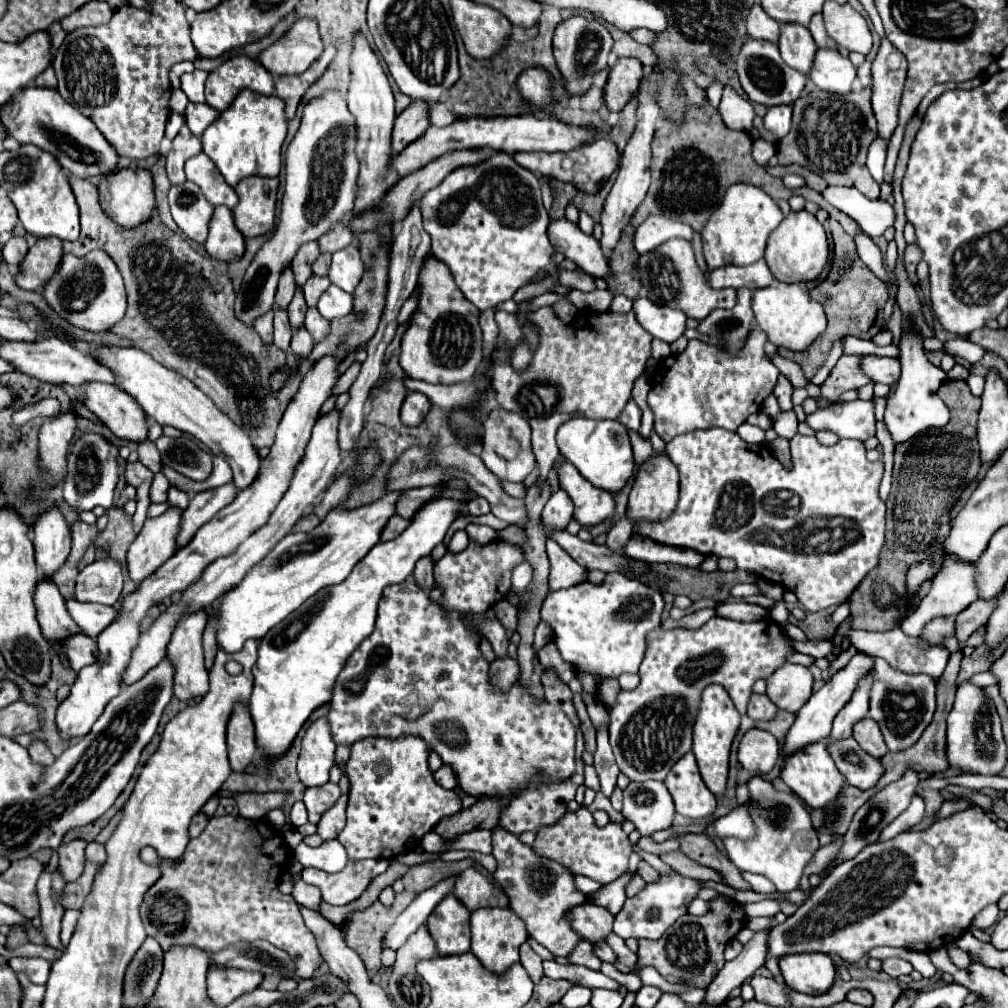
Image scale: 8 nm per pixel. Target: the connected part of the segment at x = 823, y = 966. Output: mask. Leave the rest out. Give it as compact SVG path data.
M786 955L780 961L780 969L788 987L806 995L824 995L834 979L836 967L828 955Z

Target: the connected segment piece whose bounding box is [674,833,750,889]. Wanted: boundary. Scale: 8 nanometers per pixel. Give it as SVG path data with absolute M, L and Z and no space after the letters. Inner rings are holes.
M676 833L674 837L678 839L680 851L686 857L690 857L692 861L696 861L700 865L706 865L706 867L720 871L730 887L750 889L750 885L742 879L742 875L734 867L734 863L726 855L722 855L706 835L702 835L702 833L700 835L698 833Z

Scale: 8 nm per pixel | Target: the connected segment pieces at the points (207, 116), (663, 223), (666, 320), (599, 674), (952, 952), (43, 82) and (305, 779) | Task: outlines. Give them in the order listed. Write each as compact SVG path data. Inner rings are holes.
M188 103L186 109L186 121L188 121L188 129L200 137L204 133L204 129L218 119L218 111L214 111L212 107L208 107L206 103Z
M650 215L650 219L646 219L638 227L638 231L634 235L634 247L642 255L642 253L650 253L650 251L658 249L662 243L666 243L668 239L674 239L674 237L692 241L692 235L694 235L694 229L686 223L676 223L662 215Z
M640 297L634 299L634 315L636 321L654 337L672 343L686 329L686 315L682 311L674 311L670 307L658 307L650 299Z
M608 573L604 583L594 585L590 581L578 583L568 589L550 591L542 603L540 617L554 631L554 643L564 661L576 669L576 679L582 683L586 695L596 695L598 683L604 679L618 679L622 673L636 673L648 647L648 633L660 625L664 599L654 587L646 587L636 579L628 579L622 573Z
M948 943L946 951L948 951L948 955L956 967L968 967L970 965L970 955L966 951L962 951L956 943Z
M48 67L46 71L42 71L42 75L38 75L38 79L34 81L36 87L46 87L46 89L56 89L56 75L54 69Z
M328 715L316 719L306 729L302 739L302 753L298 759L298 775L306 787L324 785L328 771L336 763L336 745L330 731Z

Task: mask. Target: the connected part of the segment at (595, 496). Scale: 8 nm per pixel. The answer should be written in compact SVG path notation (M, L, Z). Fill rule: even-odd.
M564 461L558 469L560 473L560 487L572 497L574 501L574 519L582 527L594 527L614 515L614 497L608 491L592 487L590 481L586 481L580 471Z

